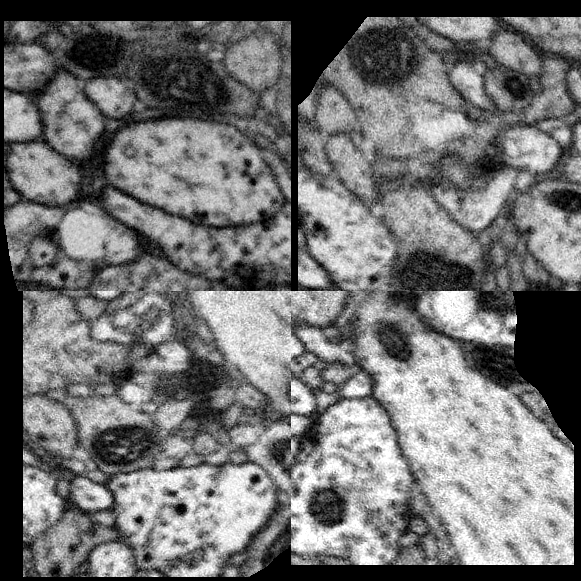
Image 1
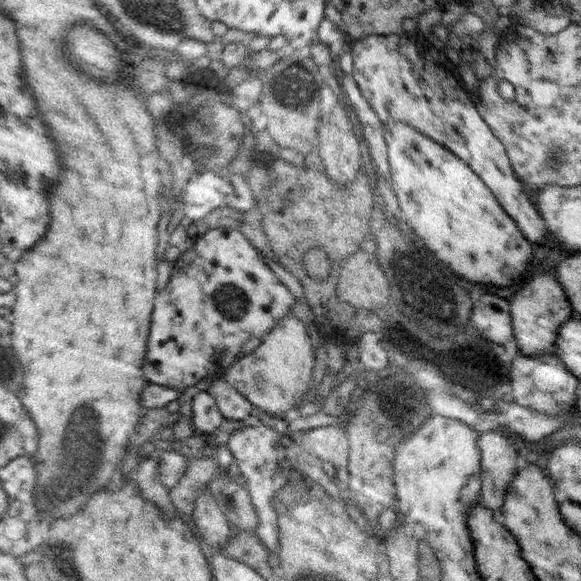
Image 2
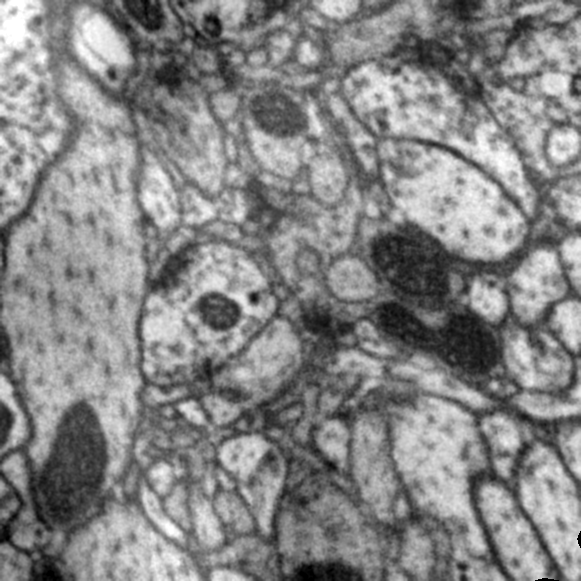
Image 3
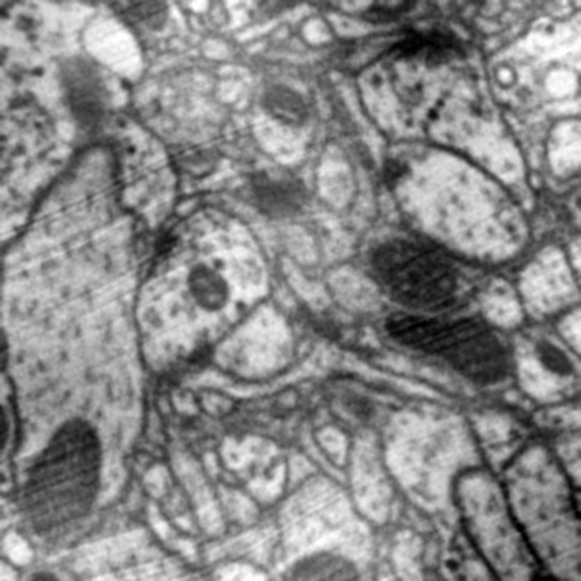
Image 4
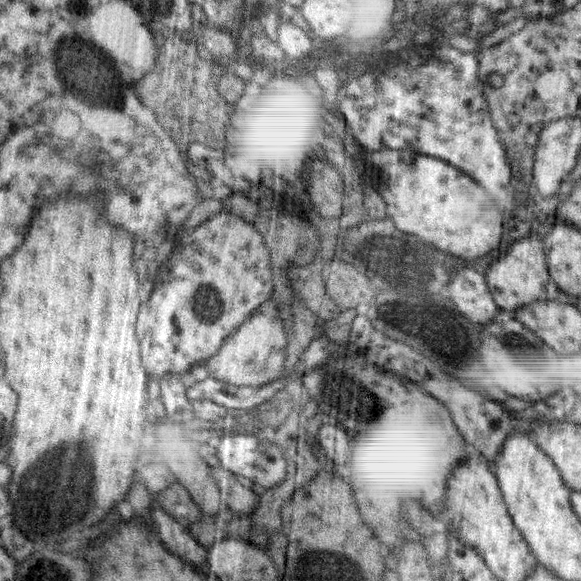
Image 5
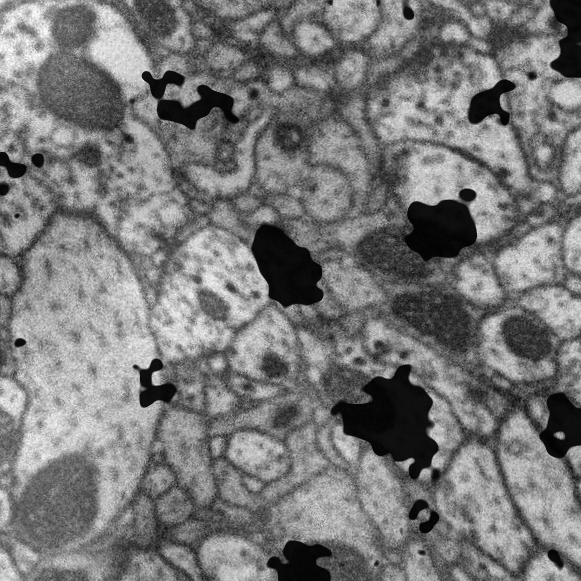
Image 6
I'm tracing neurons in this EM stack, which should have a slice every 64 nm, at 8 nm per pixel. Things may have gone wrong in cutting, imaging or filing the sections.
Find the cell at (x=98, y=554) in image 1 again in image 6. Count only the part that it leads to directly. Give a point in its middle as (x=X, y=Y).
(x=353, y=14)

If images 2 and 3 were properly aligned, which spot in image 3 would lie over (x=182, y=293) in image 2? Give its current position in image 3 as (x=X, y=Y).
(x=173, y=297)

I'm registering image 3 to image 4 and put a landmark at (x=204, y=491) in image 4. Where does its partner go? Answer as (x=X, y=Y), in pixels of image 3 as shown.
(x=200, y=492)

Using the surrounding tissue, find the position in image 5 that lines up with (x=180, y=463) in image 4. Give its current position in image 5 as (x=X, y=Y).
(x=178, y=460)

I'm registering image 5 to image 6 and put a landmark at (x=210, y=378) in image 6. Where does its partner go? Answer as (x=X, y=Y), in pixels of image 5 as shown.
(x=191, y=386)

